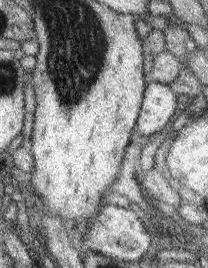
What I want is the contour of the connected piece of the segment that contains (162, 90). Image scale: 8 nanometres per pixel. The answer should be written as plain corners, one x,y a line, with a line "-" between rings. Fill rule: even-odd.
158,82
145,83
135,128
144,137
160,131
170,116
176,114
177,95
168,85

